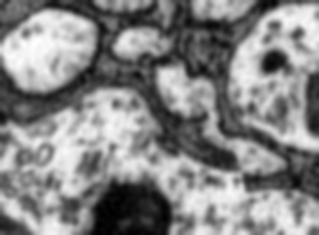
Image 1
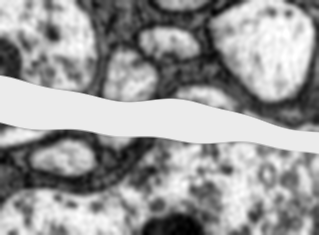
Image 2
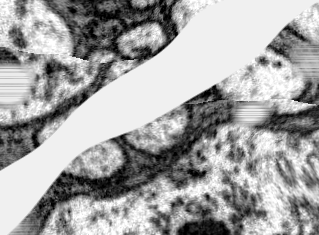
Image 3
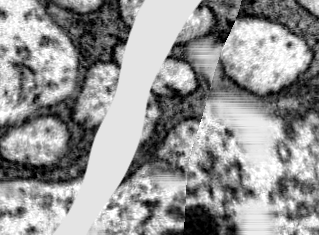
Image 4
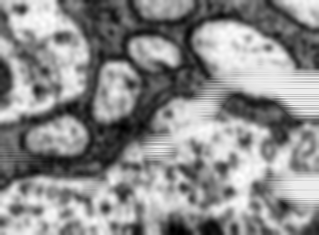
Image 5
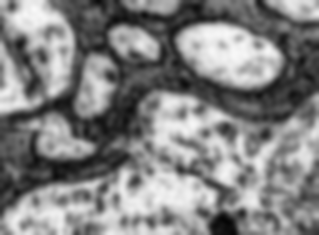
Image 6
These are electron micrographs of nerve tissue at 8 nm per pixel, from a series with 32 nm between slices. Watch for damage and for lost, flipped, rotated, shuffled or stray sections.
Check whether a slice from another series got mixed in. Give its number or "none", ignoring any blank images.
none

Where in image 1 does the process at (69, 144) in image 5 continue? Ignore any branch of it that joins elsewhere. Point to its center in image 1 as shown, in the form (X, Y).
(250, 158)

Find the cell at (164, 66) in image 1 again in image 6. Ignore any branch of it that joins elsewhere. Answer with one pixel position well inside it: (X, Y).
(99, 79)

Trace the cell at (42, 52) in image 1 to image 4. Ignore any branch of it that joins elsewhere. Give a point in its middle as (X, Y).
(267, 57)

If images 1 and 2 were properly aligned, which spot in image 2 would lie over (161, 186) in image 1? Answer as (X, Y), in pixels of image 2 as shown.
(145, 213)

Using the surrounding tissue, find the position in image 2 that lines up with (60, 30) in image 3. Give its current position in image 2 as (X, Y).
(84, 24)

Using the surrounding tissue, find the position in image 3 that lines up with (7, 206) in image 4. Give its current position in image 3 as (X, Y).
(62, 226)

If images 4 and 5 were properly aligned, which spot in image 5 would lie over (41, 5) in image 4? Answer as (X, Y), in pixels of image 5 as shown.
(58, 0)

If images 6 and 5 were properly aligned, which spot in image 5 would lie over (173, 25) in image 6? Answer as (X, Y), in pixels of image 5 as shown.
(184, 25)

